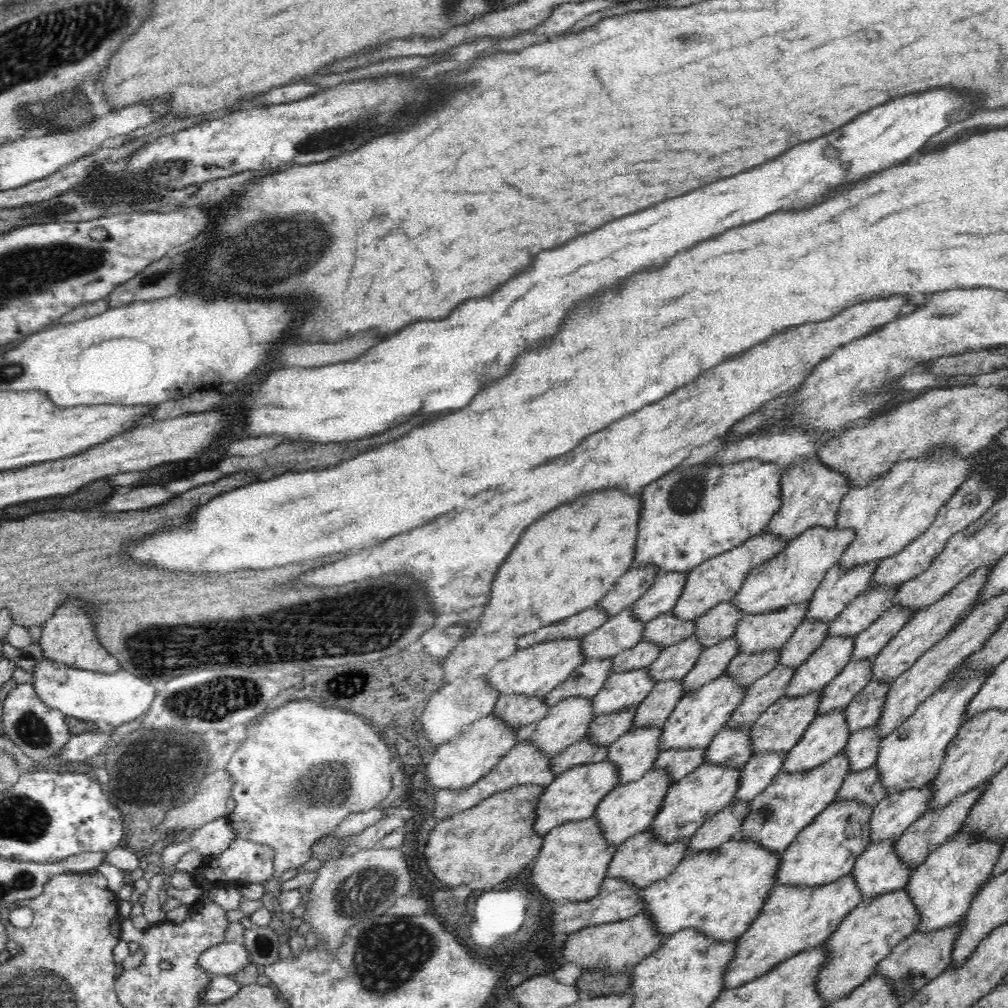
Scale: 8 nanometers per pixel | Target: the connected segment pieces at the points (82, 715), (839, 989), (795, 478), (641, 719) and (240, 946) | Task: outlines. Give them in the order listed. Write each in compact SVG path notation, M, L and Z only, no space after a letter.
M46 656L34 668L33 687L44 704L58 709L64 715L74 716L85 722L104 720L112 726L120 726L144 714L156 696L154 686L124 669L113 673L92 672L90 669L74 668L46 659Z
M896 889L875 897L866 897L838 926L822 946L830 951L830 960L818 978L818 994L828 1003L842 1000L875 974L878 964L893 948L914 933L920 924L920 913L906 889Z
M816 458L810 460L810 464L812 466L796 466L794 463L782 473L781 508L763 530L782 536L787 544L810 527L834 528L842 500L851 488L851 480L845 472L838 472L836 468L828 467Z
M666 679L657 682L649 695L636 705L632 728L664 725L678 700L684 696L682 679Z
M242 938L224 942L202 952L199 966L210 976L234 976L250 964L249 952L246 951Z

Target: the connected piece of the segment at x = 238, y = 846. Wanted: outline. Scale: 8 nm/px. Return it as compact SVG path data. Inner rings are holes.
M234 839L214 860L204 862L204 866L192 876L194 885L202 886L206 880L212 880L216 886L216 880L232 882L232 886L238 884L264 884L274 874L274 849L270 845L260 844L251 840Z

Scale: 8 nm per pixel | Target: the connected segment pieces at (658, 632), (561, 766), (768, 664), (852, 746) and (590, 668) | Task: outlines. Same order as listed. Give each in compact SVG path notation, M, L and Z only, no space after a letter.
M673 613L660 614L645 624L642 640L658 643L664 648L684 640L695 632L695 620L683 620Z
M582 737L578 742L565 748L560 754L554 755L550 760L550 768L553 768L555 775L560 775L569 768L580 764L605 761L607 754L607 746L596 745L588 737Z
M780 649L740 653L730 660L724 675L736 679L738 685L742 687L748 687L776 667L778 658L780 658Z
M868 727L851 734L848 744L842 750L851 760L850 772L874 766L882 739L880 735L876 735L876 727Z
M612 657L593 658L576 668L562 684L548 692L544 699L553 707L562 700L573 697L594 697L602 690L612 672Z

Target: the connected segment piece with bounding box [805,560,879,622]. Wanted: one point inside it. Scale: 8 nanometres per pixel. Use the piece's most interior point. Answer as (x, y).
(840, 585)

